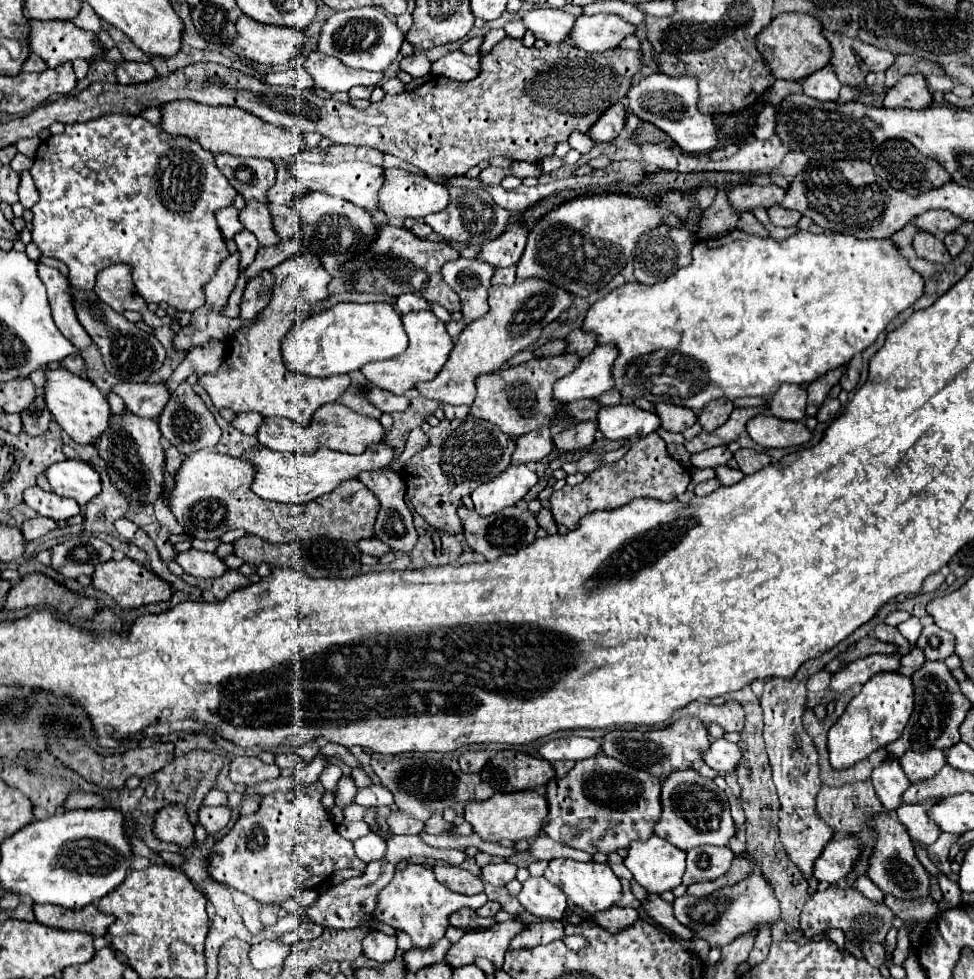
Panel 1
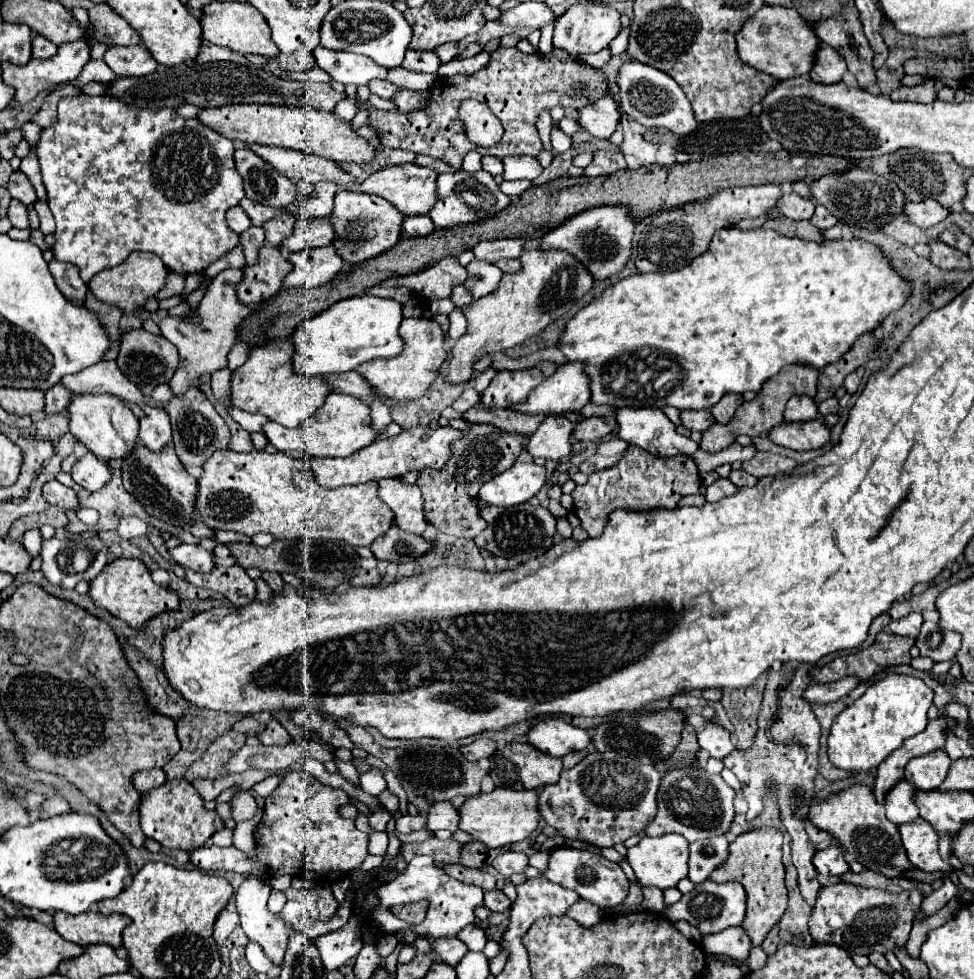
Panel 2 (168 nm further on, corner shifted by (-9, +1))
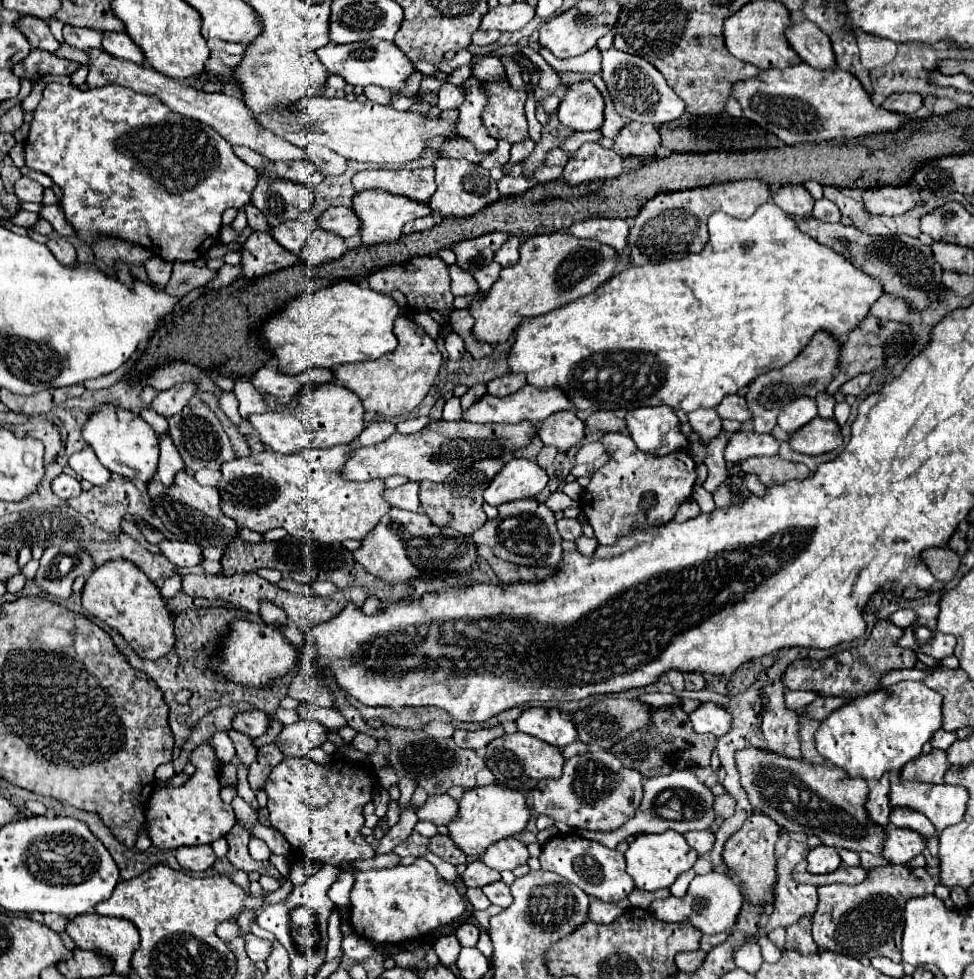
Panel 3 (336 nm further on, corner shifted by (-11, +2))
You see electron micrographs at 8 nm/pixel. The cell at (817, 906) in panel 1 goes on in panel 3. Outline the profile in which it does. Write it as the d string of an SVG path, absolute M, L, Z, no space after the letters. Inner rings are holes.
M879 866L871 868L867 878L861 884L847 886L847 884L831 884L819 886L819 904L813 914L813 940L821 950L833 950L851 958L873 958L873 956L887 956L893 962L901 962L901 934L903 934L903 906L909 898L927 896L933 892L937 882L927 874L925 868L921 872L909 870L905 866Z

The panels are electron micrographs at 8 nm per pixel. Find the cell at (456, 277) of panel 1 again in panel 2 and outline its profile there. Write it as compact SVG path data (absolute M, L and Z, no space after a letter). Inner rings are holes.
M477 259L471 261L465 269L467 269L467 279L463 285L473 295L473 299L481 299L493 293L493 289L499 287L499 281L503 277L503 273L493 263L485 263Z

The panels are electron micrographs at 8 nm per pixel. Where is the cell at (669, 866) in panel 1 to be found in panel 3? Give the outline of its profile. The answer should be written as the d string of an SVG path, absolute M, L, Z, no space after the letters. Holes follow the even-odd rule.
M667 830L663 834L639 834L629 844L629 850L625 852L627 874L633 878L635 886L641 890L669 888L679 874L693 868L695 860L697 860L695 850L691 850L691 846L687 846L687 840L673 830Z

